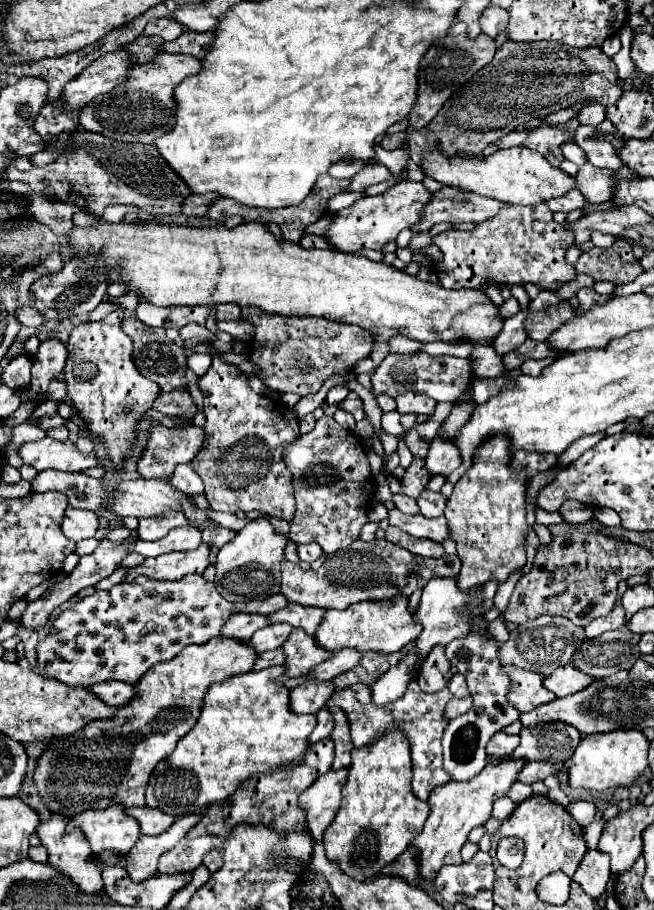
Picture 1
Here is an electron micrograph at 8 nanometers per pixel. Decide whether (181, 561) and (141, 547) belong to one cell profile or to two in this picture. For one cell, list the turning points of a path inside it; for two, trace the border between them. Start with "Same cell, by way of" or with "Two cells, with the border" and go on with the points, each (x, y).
Two cells, with the border (145, 558), (163, 556), (169, 554), (170, 552), (196, 550), (196, 548), (198, 548), (198, 546), (200, 546), (200, 544), (203, 541)

